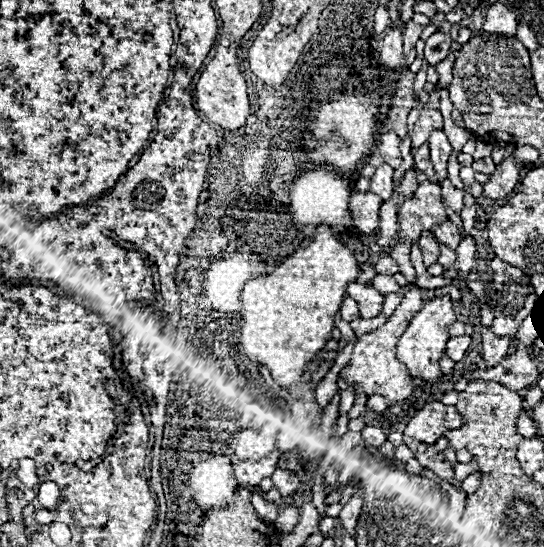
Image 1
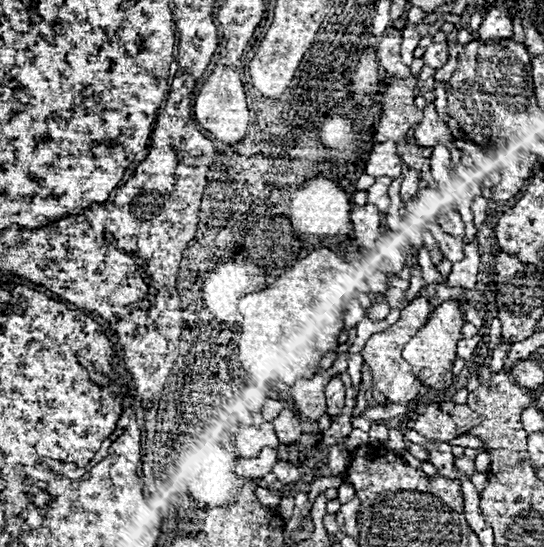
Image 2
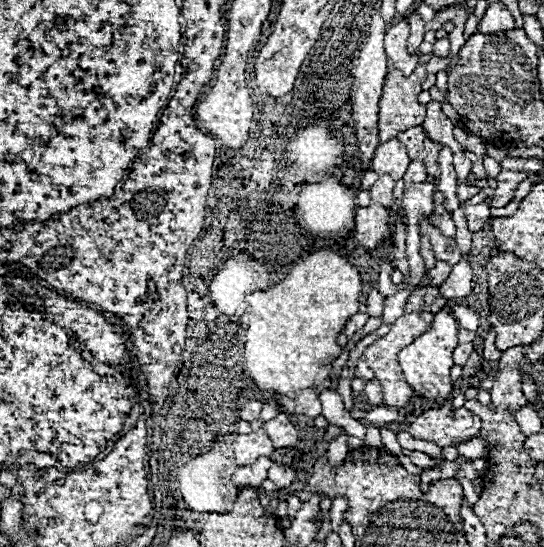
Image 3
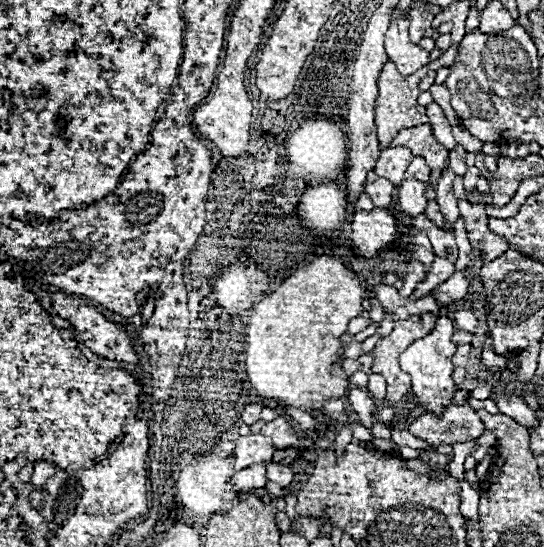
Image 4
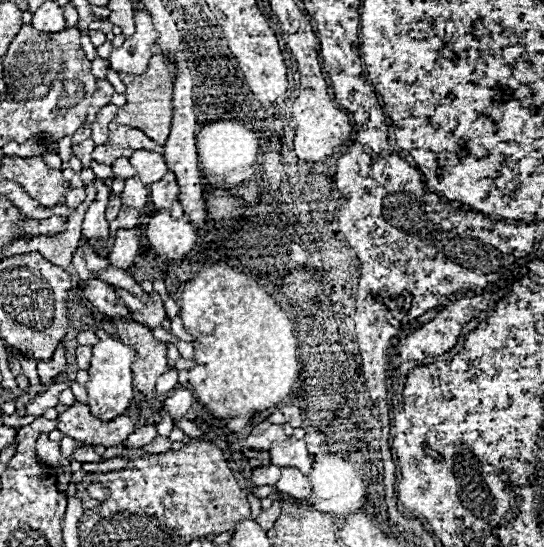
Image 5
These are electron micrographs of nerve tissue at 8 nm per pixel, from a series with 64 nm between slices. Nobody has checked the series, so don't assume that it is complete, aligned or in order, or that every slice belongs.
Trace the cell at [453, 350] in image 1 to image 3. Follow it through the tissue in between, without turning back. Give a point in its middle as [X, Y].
[461, 355]

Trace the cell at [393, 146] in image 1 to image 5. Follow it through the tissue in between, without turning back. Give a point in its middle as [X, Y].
[149, 166]

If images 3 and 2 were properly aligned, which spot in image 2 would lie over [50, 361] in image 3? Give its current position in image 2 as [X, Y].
[45, 366]

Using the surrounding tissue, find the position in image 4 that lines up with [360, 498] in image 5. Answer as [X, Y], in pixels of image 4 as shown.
[183, 498]

